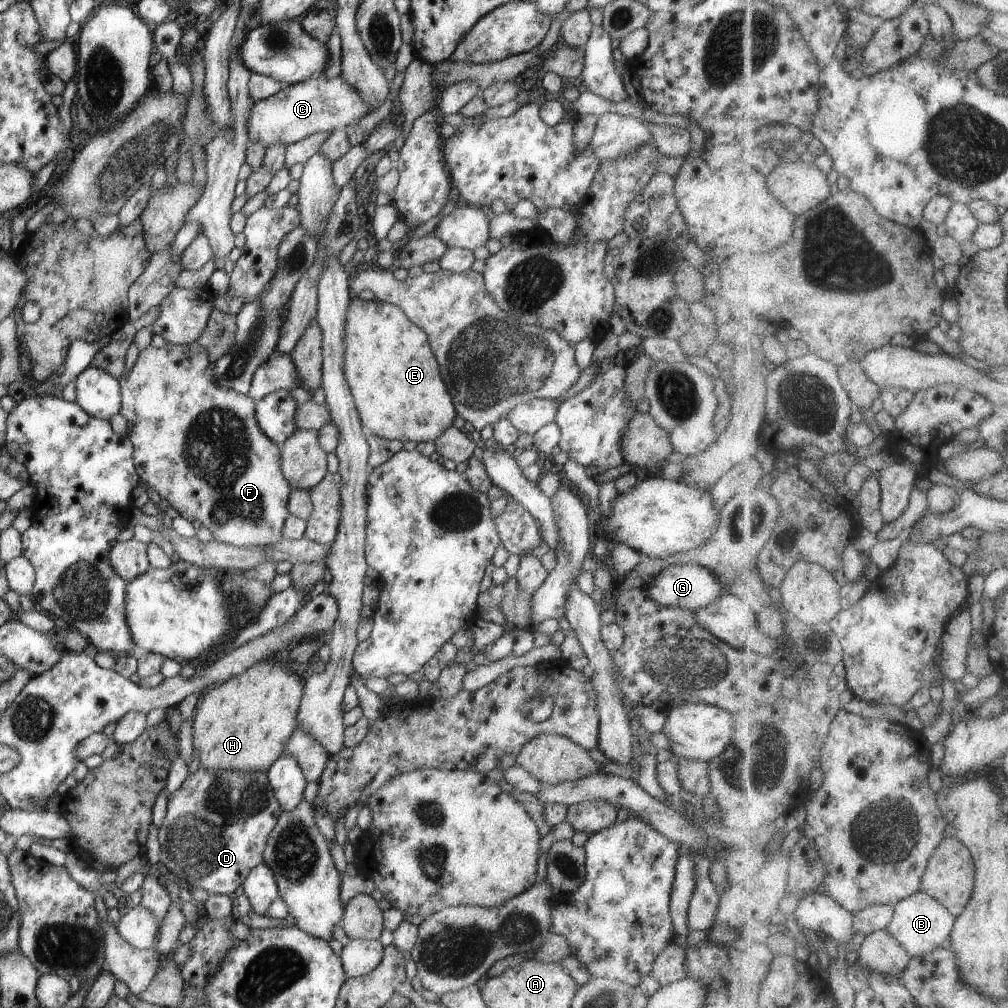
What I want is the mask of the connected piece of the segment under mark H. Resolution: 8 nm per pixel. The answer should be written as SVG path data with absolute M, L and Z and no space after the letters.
M283 655L272 656L268 659L256 661L253 665L250 665L250 668L247 668L240 674L230 677L227 681L219 683L213 688L208 688L207 691L204 692L202 702L198 701L198 706L196 706L196 716L192 718L193 747L194 752L196 752L196 756L200 757L200 767L209 771L236 769L237 771L266 773L270 766L272 766L272 764L274 764L274 762L280 758L280 755L283 754L283 748L286 746L288 739L292 736L292 733L297 730L296 715L303 695L302 680L294 672L291 672L288 668L286 668L284 663L286 663L286 660Z

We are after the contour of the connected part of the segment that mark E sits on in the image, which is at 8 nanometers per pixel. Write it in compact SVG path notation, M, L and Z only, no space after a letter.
M359 296L351 299L345 320L345 359L343 371L349 391L361 420L361 425L369 434L386 440L435 441L441 432L453 424L457 416L454 403L448 389L440 378L440 366L430 350L428 338L419 326L416 326L405 312L395 304L384 301L365 301Z

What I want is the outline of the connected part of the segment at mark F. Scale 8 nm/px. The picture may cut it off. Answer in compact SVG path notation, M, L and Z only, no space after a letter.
M168 342L160 348L148 345L140 350L138 359L131 370L125 372L118 380L121 392L121 405L119 413L126 418L127 437L134 447L132 460L136 465L139 482L146 488L156 490L169 506L173 506L179 516L186 520L200 520L201 526L208 528L214 536L213 540L220 541L237 547L258 545L265 547L283 538L282 529L286 518L290 515L287 502L293 488L284 478L280 468L281 454L280 446L272 442L261 430L256 422L256 401L248 395L238 394L236 391L222 388L214 381L214 362L207 350L198 342L191 345L173 345Z

